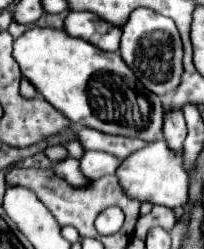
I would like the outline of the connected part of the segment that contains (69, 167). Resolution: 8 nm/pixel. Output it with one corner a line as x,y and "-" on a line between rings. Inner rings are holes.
67,158
59,164
53,164
55,172
59,172
59,176
63,176
63,180
67,180
73,188
85,188
89,186
89,180
81,174
81,168
79,168
79,160
75,158

